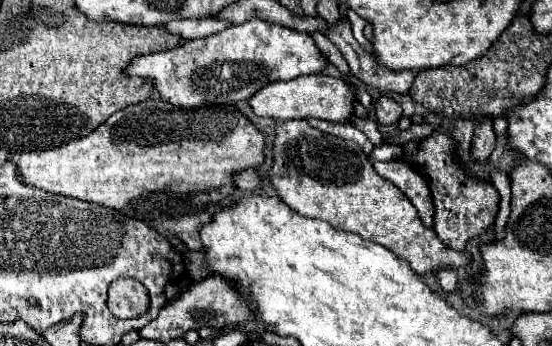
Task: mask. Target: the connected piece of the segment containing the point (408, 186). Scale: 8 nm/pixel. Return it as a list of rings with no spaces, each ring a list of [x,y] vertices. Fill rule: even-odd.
[[[394,159],[388,163],[374,161],[374,169],[380,177],[394,183],[410,199],[410,203],[418,209],[420,219],[432,227],[434,203],[432,203],[430,187],[428,187],[428,181],[424,175],[404,159]]]

